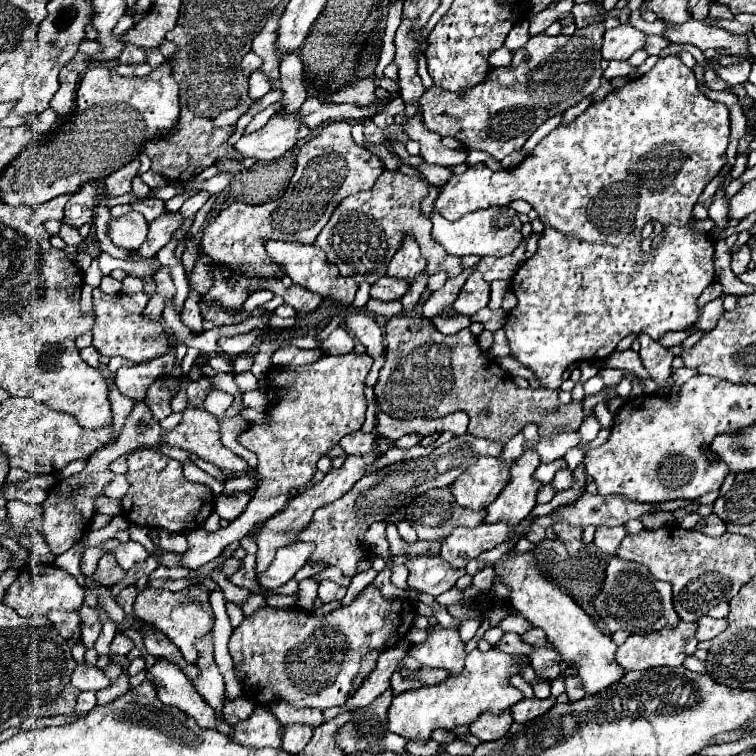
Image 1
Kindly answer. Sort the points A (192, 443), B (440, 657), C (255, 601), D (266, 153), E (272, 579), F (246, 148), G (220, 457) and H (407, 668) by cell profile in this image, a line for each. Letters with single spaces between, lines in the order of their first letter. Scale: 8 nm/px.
A G
B
C
D F
E
H

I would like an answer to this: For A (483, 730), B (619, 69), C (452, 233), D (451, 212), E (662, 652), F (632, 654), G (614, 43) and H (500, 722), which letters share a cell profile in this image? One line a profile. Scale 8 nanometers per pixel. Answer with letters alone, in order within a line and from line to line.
A H
B
C
D
E F
G

